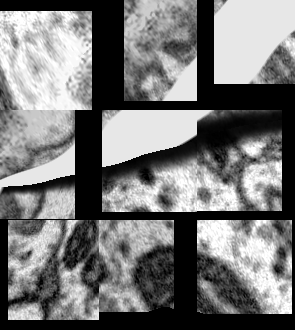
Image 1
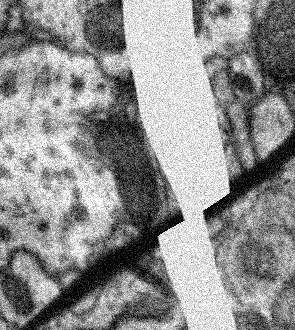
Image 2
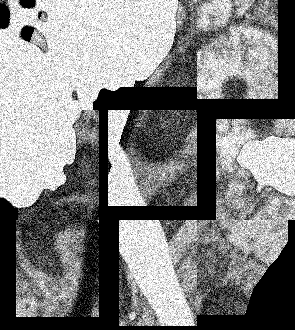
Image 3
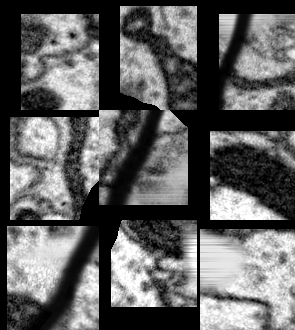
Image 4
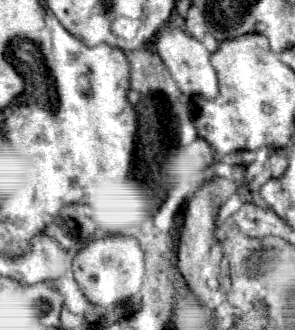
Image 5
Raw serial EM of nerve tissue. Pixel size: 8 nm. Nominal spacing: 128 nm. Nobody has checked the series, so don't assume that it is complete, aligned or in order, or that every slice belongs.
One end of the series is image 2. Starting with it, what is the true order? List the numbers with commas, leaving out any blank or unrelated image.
2, 1, 4, 5, 3

